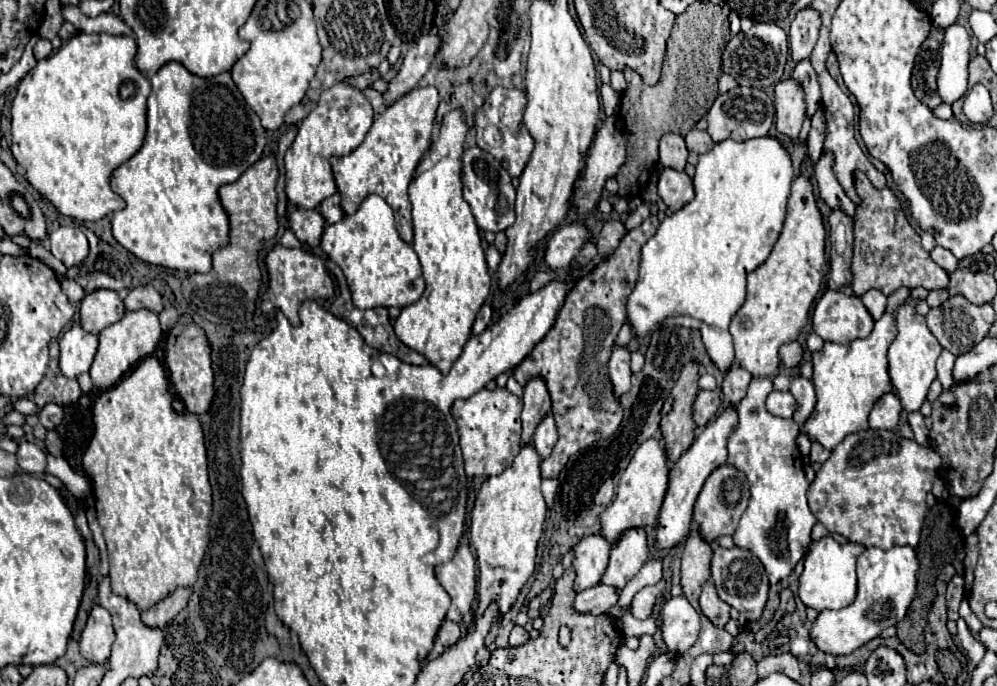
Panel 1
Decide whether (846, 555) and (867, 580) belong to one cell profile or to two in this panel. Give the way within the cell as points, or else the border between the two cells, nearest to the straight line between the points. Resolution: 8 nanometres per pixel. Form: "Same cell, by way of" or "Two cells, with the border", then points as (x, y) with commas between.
Two cells, with the border (819, 613), (827, 609), (841, 610), (854, 602), (857, 596), (857, 559), (864, 552), (865, 548)

